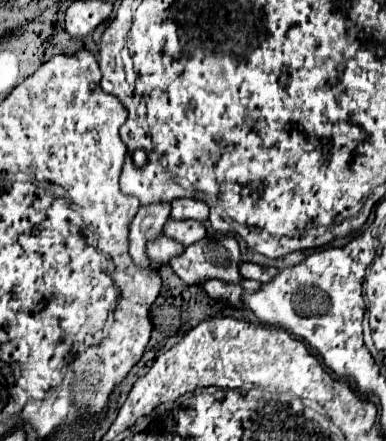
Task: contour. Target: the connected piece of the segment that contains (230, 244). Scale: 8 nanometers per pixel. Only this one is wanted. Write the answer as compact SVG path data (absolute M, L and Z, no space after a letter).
M232 235L204 237L200 243L188 245L182 255L170 259L172 271L188 285L206 279L222 279L228 283L240 281L240 247Z

